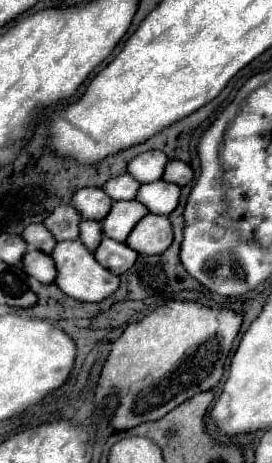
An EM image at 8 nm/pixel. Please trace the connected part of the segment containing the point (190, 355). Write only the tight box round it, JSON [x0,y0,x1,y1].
[98,300,240,430]

